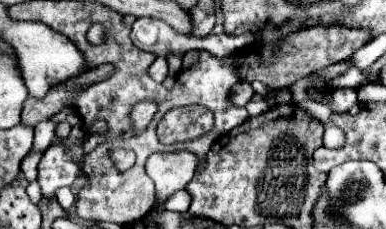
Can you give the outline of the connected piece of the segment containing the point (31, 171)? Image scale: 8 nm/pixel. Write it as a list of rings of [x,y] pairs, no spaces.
[[[30,151],[28,155],[26,155],[26,159],[22,159],[22,165],[20,165],[20,170],[24,175],[26,175],[26,179],[28,181],[36,181],[38,176],[38,161],[40,161],[40,157],[42,157],[42,153],[34,153],[34,151]]]

